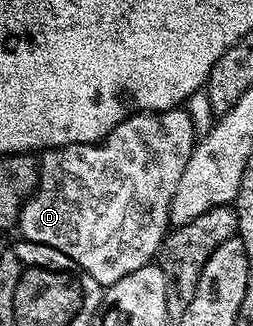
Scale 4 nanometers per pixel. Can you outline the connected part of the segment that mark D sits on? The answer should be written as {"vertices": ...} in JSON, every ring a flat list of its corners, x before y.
{"vertices":[[186,108,166,109,160,113,133,113,126,117,113,131,109,131,107,137,102,137,100,141,85,143,84,145,62,145,56,149,48,149,38,158,39,182,35,192,27,198,23,205,23,210,19,212,17,229,22,240,41,243,45,247,53,247,53,251,61,251,61,255,69,255,77,267,81,267,101,286,117,283,117,279,125,279,125,275,133,275,133,271,141,271,141,267,152,264,156,260,157,250,163,244,164,237,169,232,169,222,171,219,171,200,177,191,177,183,181,171,185,171,185,163,189,163,189,155,195,148,197,140,197,128,187,113]]}

